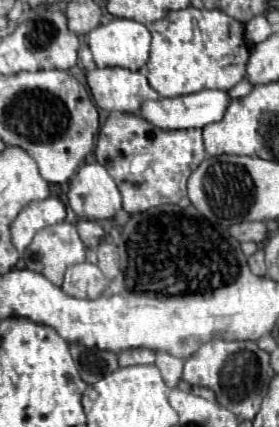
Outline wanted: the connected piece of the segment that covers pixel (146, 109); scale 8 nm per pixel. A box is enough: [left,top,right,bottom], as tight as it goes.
[140,89,230,129]

